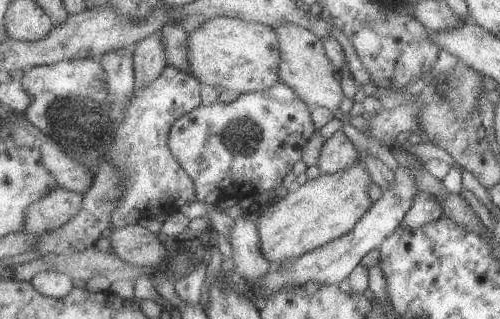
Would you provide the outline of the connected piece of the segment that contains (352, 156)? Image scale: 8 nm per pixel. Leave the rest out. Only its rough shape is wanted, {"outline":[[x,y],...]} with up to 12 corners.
{"outline":[[343,130],[327,139],[318,165],[324,174],[355,166],[362,154]]}

